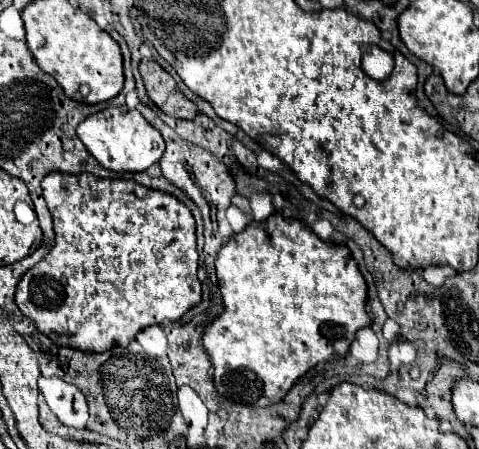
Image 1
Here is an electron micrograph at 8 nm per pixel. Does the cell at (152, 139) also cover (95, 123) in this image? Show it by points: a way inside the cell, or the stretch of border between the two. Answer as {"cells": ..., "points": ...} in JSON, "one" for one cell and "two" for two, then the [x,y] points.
{"cells":"one","points":[[134,148]]}

